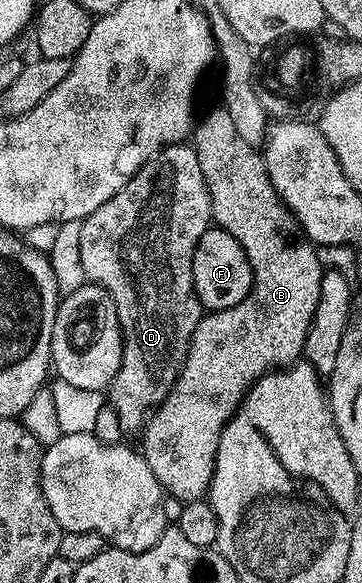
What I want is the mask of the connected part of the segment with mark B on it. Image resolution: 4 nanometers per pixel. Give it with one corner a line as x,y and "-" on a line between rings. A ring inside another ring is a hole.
218,107
203,117
201,114
192,130
192,144
200,159
200,171
204,171
213,224
228,231
228,235
244,247
254,272
254,282
246,298
236,303
236,307
215,309
202,316
190,340
190,349
186,352
186,362
182,364
180,375
174,380
166,398
150,414
140,433
140,452
148,467
163,490
183,503
207,496
220,435
242,404
246,390
252,388
265,373
285,369
302,357
304,339
308,335
312,315
316,315
316,303
320,303
320,283
324,272
324,264
318,258
319,250
300,232
294,214
272,187
261,152
240,139
232,123
232,115
228,115
225,107

